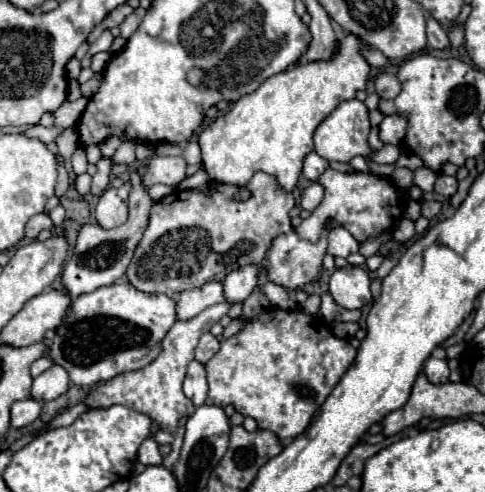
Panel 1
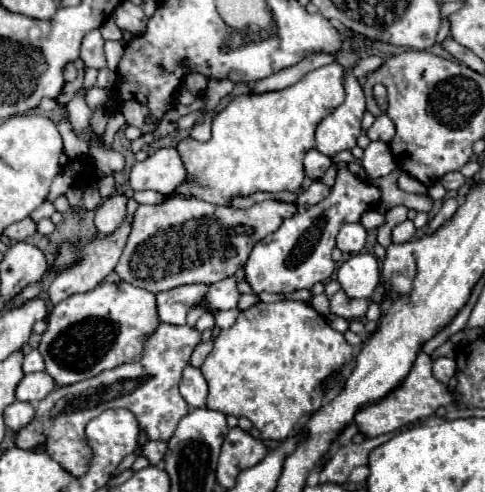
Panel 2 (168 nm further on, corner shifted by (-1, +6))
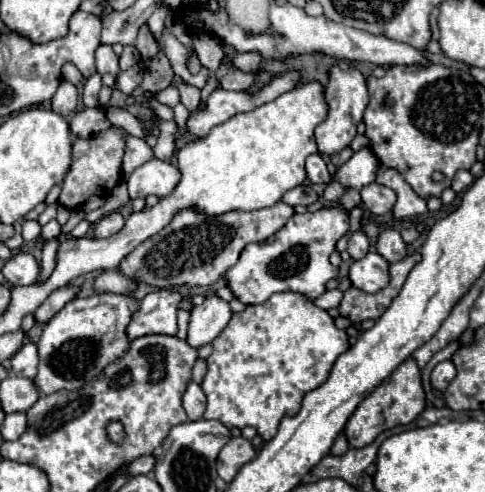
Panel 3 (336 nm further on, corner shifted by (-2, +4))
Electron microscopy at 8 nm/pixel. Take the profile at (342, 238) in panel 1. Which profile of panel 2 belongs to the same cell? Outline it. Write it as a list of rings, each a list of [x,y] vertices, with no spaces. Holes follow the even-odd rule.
[[[345,224],[337,236],[337,248],[341,252],[359,254],[365,246],[365,238],[367,238],[367,232],[361,224]]]

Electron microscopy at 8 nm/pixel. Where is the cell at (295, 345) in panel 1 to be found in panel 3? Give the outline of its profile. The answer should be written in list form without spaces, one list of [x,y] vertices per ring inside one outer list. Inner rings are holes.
[[[278,292],[266,302],[246,306],[242,312],[232,314],[228,326],[212,342],[212,354],[208,358],[208,372],[202,382],[202,390],[208,398],[204,412],[206,420],[218,420],[226,428],[252,426],[268,442],[284,416],[294,416],[300,410],[306,392],[324,384],[336,358],[348,350],[348,336],[334,326],[332,316],[296,292]]]

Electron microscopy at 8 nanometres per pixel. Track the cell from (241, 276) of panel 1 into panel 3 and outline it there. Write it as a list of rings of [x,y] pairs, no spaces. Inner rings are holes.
[[[206,296],[206,300],[200,306],[192,306],[190,310],[186,342],[192,348],[202,348],[210,344],[222,332],[222,328],[226,328],[230,316],[232,316],[232,310],[228,302],[216,296]]]

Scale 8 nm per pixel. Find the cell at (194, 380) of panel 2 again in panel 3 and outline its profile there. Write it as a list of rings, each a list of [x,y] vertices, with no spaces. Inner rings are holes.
[[[190,382],[186,392],[184,392],[184,398],[182,398],[182,404],[184,404],[184,410],[188,414],[190,420],[200,420],[204,410],[206,410],[206,394],[202,392],[202,388],[196,384],[196,382]]]

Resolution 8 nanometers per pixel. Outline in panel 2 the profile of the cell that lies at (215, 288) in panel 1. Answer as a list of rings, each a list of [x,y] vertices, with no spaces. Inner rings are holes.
[[[207,284],[177,286],[167,292],[157,294],[159,320],[167,324],[185,324],[189,308],[201,306],[207,296]]]

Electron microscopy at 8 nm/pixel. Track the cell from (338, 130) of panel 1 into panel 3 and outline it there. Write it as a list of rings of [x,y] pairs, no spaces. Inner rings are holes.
[[[332,66],[328,70],[328,84],[324,86],[324,98],[328,104],[328,116],[324,122],[316,126],[314,138],[318,144],[318,152],[330,156],[350,144],[350,140],[356,136],[356,126],[362,120],[362,114],[368,106],[368,90],[366,90],[366,80],[362,72],[354,66],[350,66],[348,70]]]

